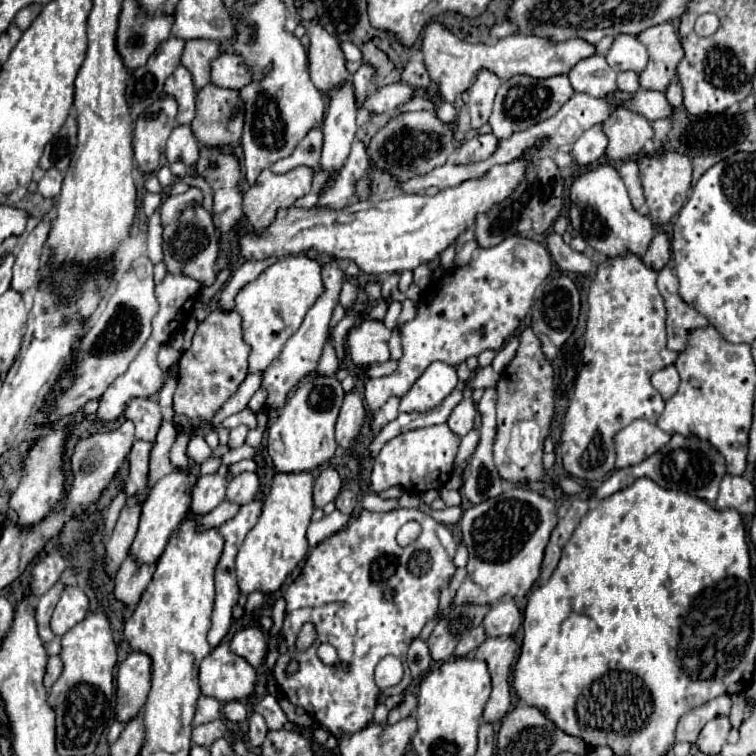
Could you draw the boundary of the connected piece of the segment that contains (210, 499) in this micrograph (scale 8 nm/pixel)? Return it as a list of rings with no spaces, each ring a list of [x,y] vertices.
[[[212,473],[212,475],[200,475],[198,485],[192,493],[192,513],[194,515],[206,515],[210,513],[224,497],[226,497],[228,479],[224,475]]]

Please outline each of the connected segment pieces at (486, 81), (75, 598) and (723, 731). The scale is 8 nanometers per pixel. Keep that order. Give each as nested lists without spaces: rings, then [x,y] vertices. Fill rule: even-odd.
[[[482,69],[478,73],[474,85],[468,91],[468,111],[472,117],[472,127],[478,129],[488,121],[492,113],[492,103],[500,85],[502,85],[502,79],[490,73],[488,69]]]
[[[66,587],[50,621],[54,635],[62,637],[64,633],[68,633],[76,623],[80,623],[86,617],[88,609],[90,603],[86,593],[78,587]]]
[[[728,717],[712,719],[700,731],[696,745],[698,745],[700,751],[710,753],[710,755],[716,755],[716,753],[720,753],[722,745],[726,743],[728,733],[730,733],[730,721],[728,721]]]

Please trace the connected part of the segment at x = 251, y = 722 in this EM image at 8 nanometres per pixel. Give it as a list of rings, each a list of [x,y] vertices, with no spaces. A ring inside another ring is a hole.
[[[252,713],[250,719],[248,719],[248,733],[246,733],[250,747],[258,749],[264,743],[266,735],[268,735],[268,727],[266,727],[264,717],[260,713]]]

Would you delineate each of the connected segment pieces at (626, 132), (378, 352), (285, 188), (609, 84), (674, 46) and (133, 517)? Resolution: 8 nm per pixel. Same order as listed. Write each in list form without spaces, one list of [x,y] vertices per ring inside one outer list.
[[[616,105],[608,119],[602,121],[602,131],[608,137],[608,147],[604,153],[608,163],[634,159],[642,153],[642,149],[647,154],[653,154],[656,150],[650,121],[640,113],[626,109],[624,105]]]
[[[364,317],[348,331],[346,351],[356,365],[366,369],[374,363],[390,359],[388,339],[390,339],[390,329],[386,329],[382,321]]]
[[[296,167],[284,175],[276,175],[270,169],[264,169],[258,175],[258,181],[250,185],[250,189],[244,193],[244,203],[242,203],[242,213],[244,213],[244,223],[250,231],[264,231],[270,227],[276,219],[276,213],[280,209],[290,209],[296,199],[304,197],[310,193],[312,185],[312,169],[310,167]]]
[[[592,55],[578,61],[570,71],[568,79],[578,93],[602,97],[616,91],[616,71],[606,63],[602,55]]]
[[[672,23],[654,25],[638,35],[638,41],[648,49],[648,65],[638,73],[642,89],[664,91],[676,77],[676,65],[682,59],[682,45]]]
[[[138,493],[126,499],[126,505],[118,517],[118,523],[114,527],[112,537],[106,543],[106,571],[114,575],[122,561],[126,559],[132,541],[138,533],[138,523],[140,523],[140,513],[142,513],[142,503],[146,501],[146,493]]]

